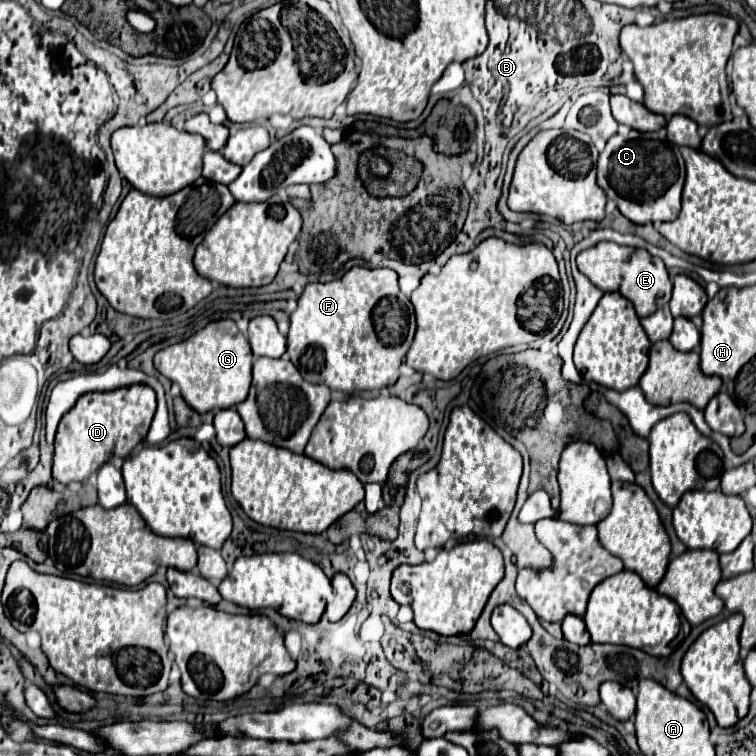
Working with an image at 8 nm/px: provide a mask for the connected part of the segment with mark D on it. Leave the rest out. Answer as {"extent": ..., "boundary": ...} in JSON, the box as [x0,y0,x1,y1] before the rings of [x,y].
{"extent":[53,386,155,484],"boundary":[[[127,386],[111,392],[83,394],[57,428],[53,480],[61,484],[83,482],[89,478],[89,474],[97,472],[101,464],[111,460],[125,460],[131,450],[145,440],[155,406],[155,392],[149,386]]]}

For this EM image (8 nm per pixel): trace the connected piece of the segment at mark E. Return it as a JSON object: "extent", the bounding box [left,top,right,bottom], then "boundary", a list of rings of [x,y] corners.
{"extent":[577,242,673,318],"boundary":[[[599,242],[597,246],[583,250],[577,256],[577,266],[603,292],[619,292],[627,300],[633,300],[633,306],[641,318],[653,314],[671,300],[673,286],[669,282],[667,268],[661,258],[651,256],[647,250],[635,250],[629,246],[619,246],[615,242]]]}

